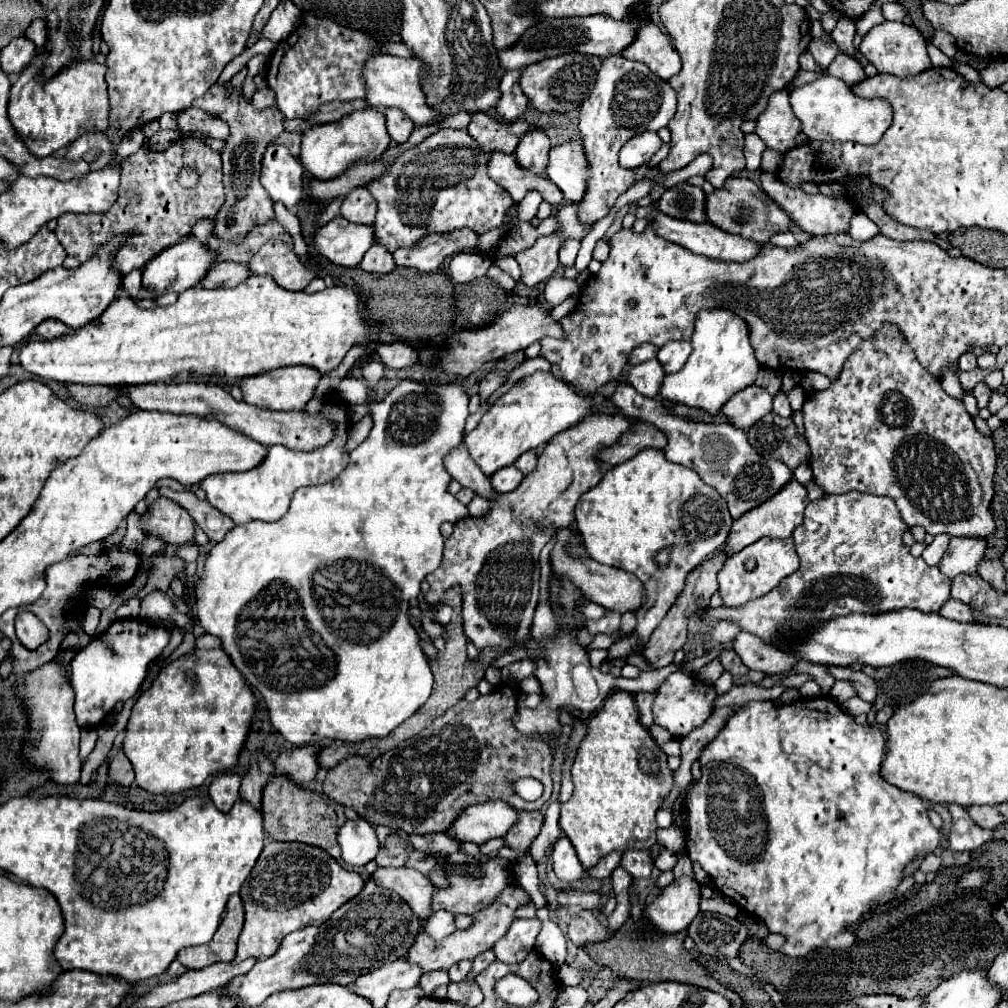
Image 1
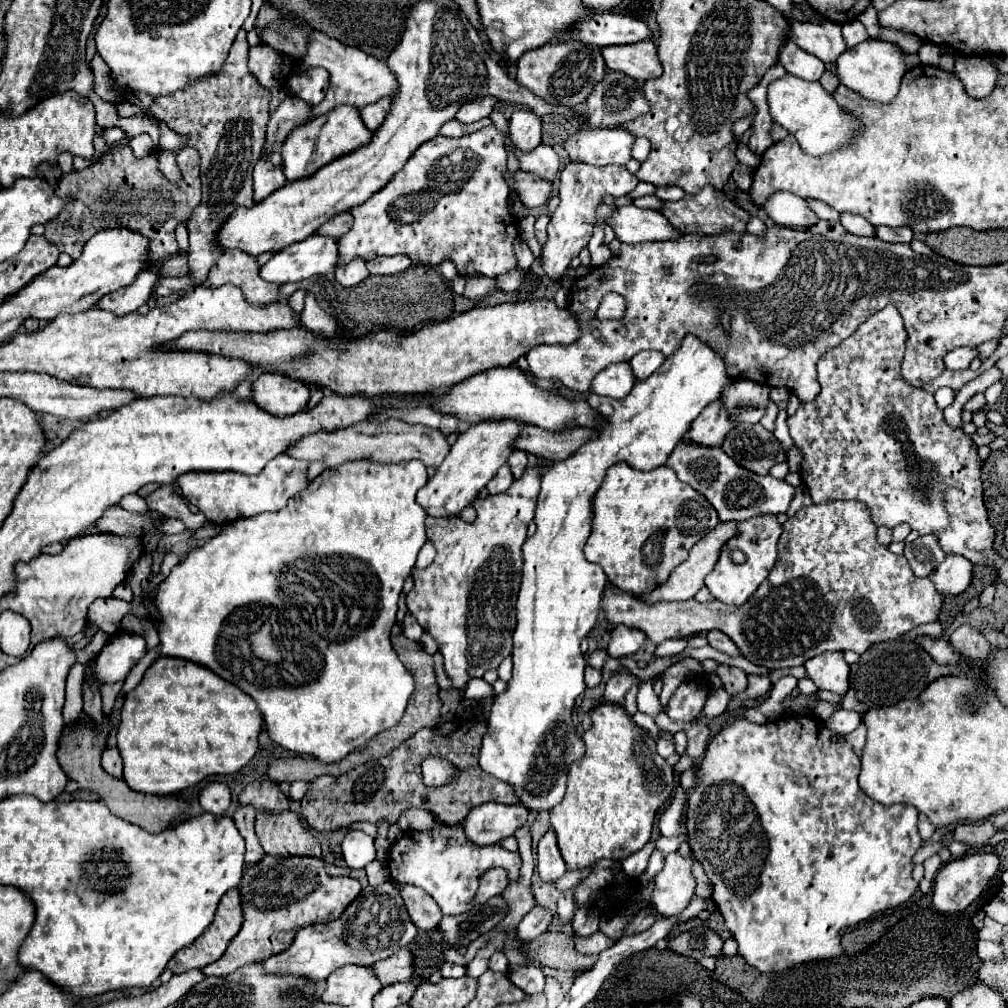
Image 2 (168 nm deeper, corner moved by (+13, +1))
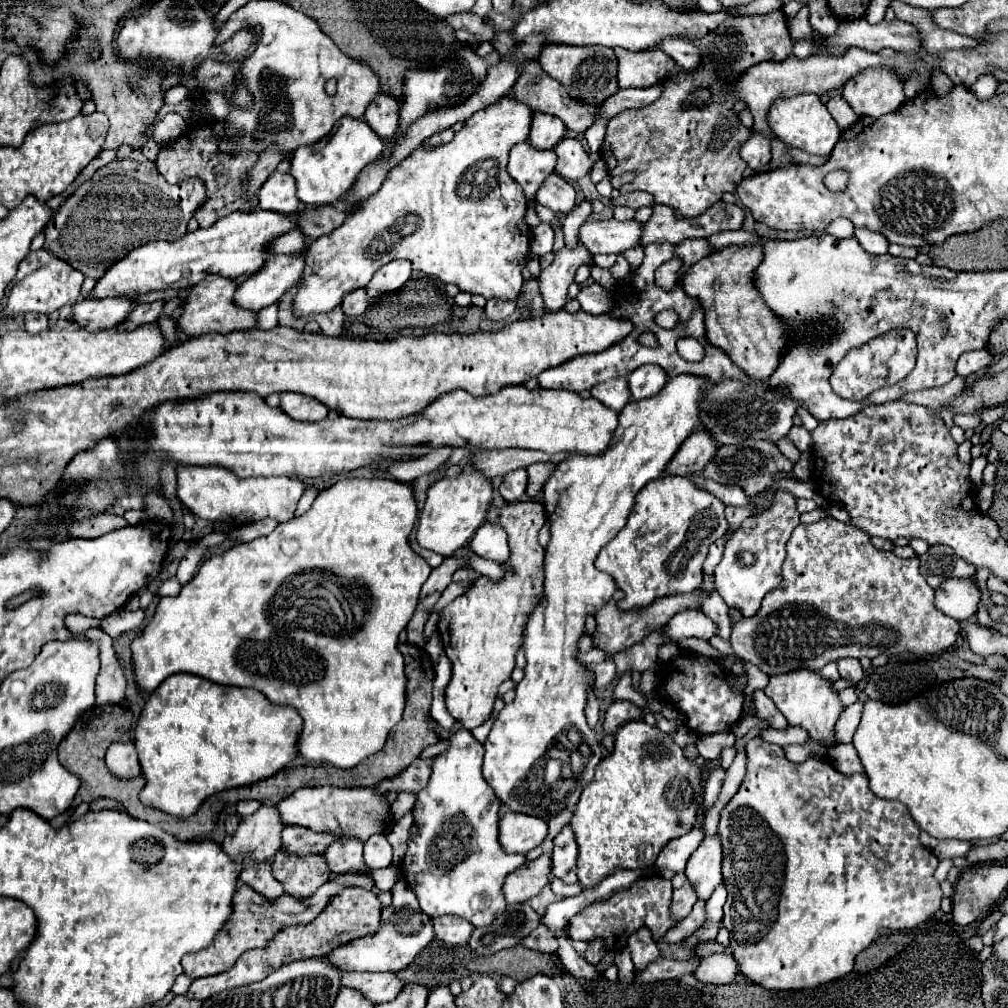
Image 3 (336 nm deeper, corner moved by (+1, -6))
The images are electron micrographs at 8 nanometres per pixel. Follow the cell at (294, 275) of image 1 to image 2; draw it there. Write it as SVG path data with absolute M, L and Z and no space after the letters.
M225 250L223 256L213 264L209 270L207 284L209 286L223 286L235 284L243 290L245 298L253 304L269 304L279 300L279 284L269 284L259 276L261 264L257 256L249 256L241 250Z

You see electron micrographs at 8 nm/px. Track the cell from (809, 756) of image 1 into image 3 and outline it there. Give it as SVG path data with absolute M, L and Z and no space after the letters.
M757 737L747 743L747 775L741 783L741 789L721 811L719 837L723 843L723 881L729 891L725 903L723 927L731 933L731 953L739 965L739 971L765 989L775 989L775 991L813 989L829 981L835 981L839 977L845 977L849 971L853 971L855 957L879 937L879 929L883 927L891 931L915 929L919 923L929 921L941 907L943 893L939 881L933 877L939 859L933 855L931 849L923 847L923 843L919 841L919 827L915 825L907 807L903 807L901 801L887 801L875 797L867 787L865 775L845 777L839 771L835 771L831 763L823 763L819 759L807 759L805 763L791 763L787 761L779 745L767 743Z

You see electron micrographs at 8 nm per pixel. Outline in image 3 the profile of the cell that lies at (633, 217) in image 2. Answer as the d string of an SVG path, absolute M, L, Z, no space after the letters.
M585 221L579 227L579 241L591 255L597 253L623 253L641 245L643 225L637 221Z

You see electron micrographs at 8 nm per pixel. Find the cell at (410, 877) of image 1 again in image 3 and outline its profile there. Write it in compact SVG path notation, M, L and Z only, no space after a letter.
M445 915L445 917L435 917L433 919L435 935L439 941L449 943L449 945L467 945L469 937L473 933L473 925L461 917L455 915Z

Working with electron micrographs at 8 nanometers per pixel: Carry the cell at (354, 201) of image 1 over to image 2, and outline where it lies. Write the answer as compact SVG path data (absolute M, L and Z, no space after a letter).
M347 210L347 212L341 212L337 216L333 216L331 220L327 220L325 224L321 224L321 228L317 232L321 232L321 236L335 236L335 238L341 238L345 232L349 232L353 224L353 214Z

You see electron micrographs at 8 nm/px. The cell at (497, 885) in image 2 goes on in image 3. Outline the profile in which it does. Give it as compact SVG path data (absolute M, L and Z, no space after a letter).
M543 853L535 861L527 861L519 873L511 873L505 881L507 903L523 903L541 893L551 875L551 853Z

